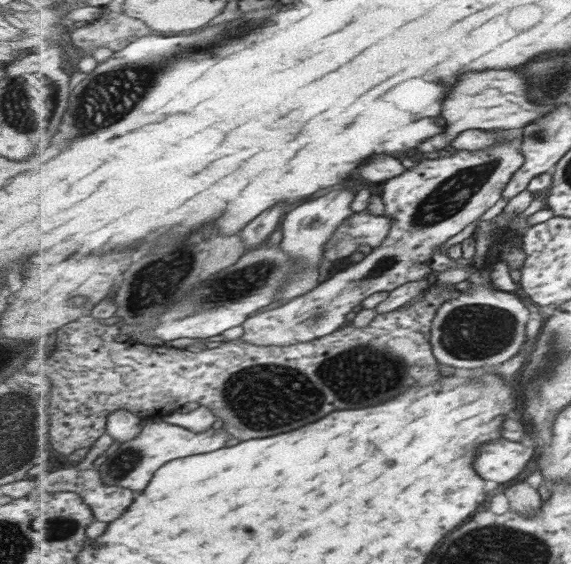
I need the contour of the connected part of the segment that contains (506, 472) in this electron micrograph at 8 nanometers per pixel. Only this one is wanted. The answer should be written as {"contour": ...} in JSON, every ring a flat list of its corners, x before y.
{"contour":[[506,438,492,440,484,444,478,452,480,454,476,456,476,472,484,480,494,480,500,484,518,478,528,466,528,460,532,462,534,458,532,446,510,442]]}

